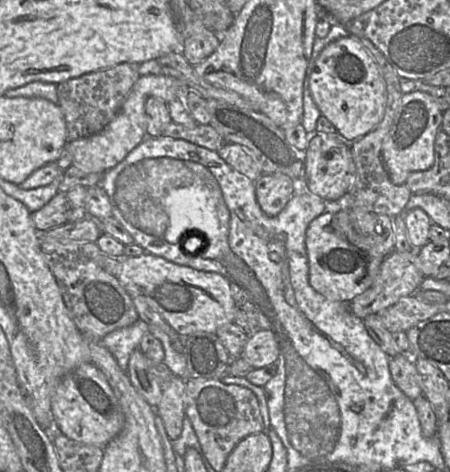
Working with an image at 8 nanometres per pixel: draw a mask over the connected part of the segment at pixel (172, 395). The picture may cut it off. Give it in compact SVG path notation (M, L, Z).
M172 376L171 382L163 386L162 397L156 414L161 417L168 437L173 441L182 432L185 415L186 379Z

